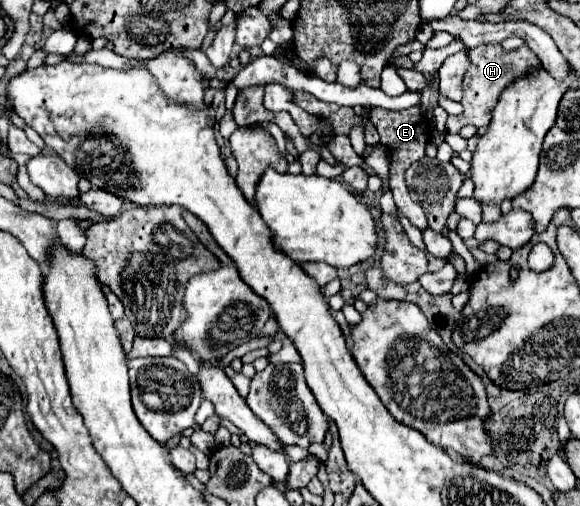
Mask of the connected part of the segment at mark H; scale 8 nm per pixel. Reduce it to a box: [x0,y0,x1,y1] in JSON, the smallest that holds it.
[446,46,542,134]

